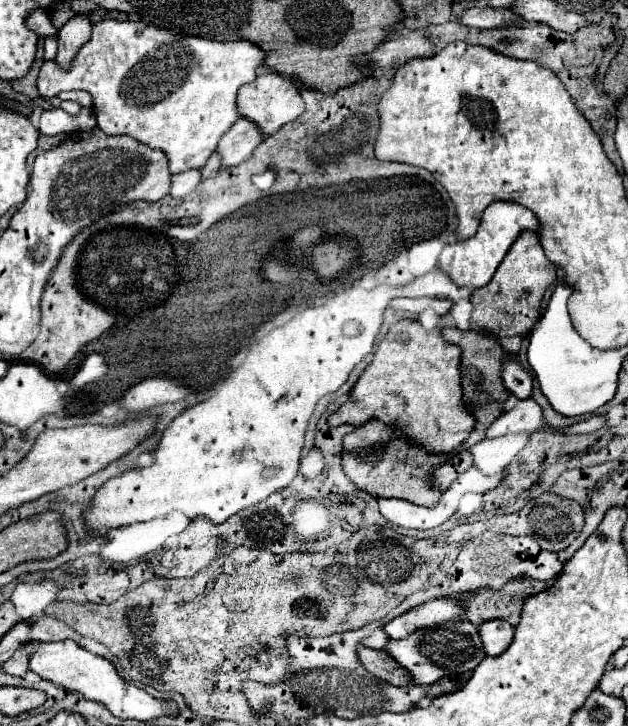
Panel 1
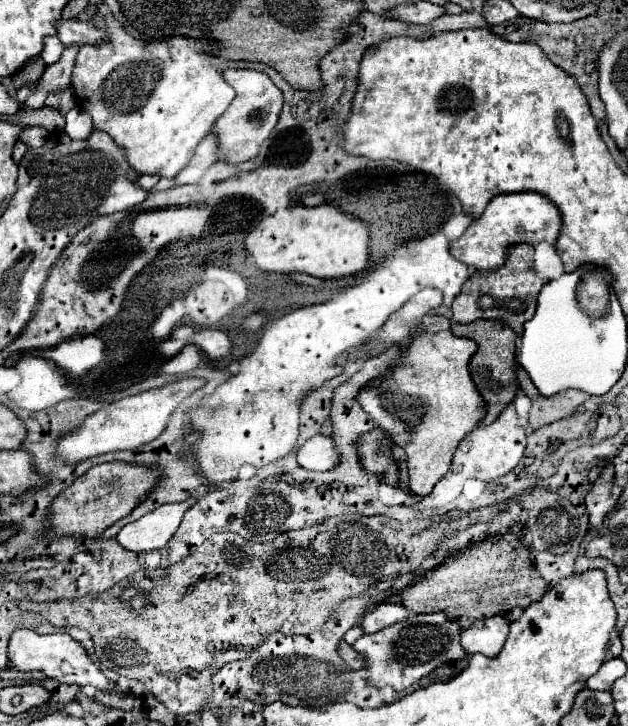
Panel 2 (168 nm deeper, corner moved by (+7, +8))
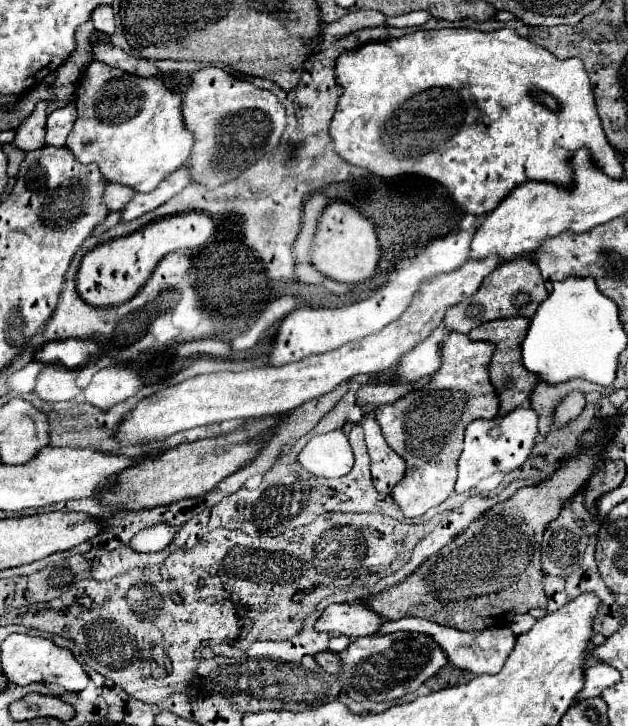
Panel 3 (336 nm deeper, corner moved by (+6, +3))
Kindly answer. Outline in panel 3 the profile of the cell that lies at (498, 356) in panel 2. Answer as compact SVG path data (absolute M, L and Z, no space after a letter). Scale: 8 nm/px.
M503 318L503 320L493 320L493 322L485 322L477 328L473 328L467 336L469 340L483 340L483 342L491 342L495 346L495 354L489 362L489 380L495 388L495 394L499 398L499 414L497 416L505 416L509 414L513 408L521 406L533 386L537 384L537 376L533 376L523 364L521 364L521 340L525 338L525 332L529 328L529 320L521 320L521 318Z

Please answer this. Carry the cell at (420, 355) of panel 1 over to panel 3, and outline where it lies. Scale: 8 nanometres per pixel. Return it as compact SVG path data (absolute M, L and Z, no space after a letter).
M449 332L441 346L441 368L431 376L429 384L423 390L413 390L407 396L399 398L393 404L379 406L373 414L379 422L387 444L407 462L407 472L403 480L393 490L393 500L401 506L407 518L423 516L427 510L439 506L449 498L457 478L457 460L463 448L463 432L477 418L493 418L497 414L497 396L489 384L487 364L493 356L493 346L489 342L471 342L461 332Z

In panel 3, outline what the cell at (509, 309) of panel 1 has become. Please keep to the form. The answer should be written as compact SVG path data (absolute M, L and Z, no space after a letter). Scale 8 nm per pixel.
M519 256L519 258L511 260L511 262L499 264L483 280L481 288L473 296L457 302L455 306L449 306L443 322L445 322L445 326L449 330L467 334L471 328L481 326L481 324L491 322L491 320L497 320L497 318L523 316L523 318L531 320L535 316L539 304L545 300L545 296L549 296L549 292L545 288L545 282L541 278L541 272L539 272L537 264L529 256Z

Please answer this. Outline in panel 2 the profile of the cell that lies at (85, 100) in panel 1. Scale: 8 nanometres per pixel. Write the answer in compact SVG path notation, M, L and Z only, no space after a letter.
M66 89L60 93L60 113L66 115L66 111L70 111L72 107L76 107L76 97L74 97L74 91L72 89Z

